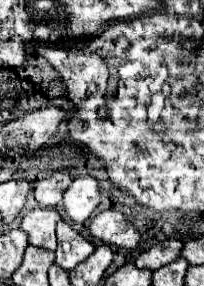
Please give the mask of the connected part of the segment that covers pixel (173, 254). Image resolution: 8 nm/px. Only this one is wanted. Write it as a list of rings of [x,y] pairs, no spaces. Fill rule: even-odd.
[[[166,240],[160,242],[148,250],[144,250],[138,258],[136,258],[136,268],[148,268],[148,270],[158,270],[160,266],[176,260],[180,256],[182,250],[182,242],[180,240]]]

